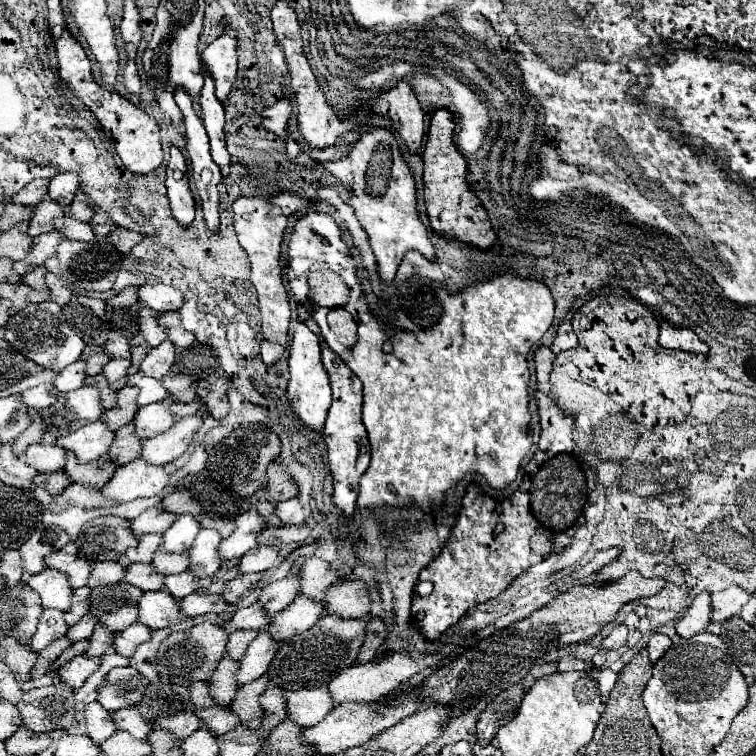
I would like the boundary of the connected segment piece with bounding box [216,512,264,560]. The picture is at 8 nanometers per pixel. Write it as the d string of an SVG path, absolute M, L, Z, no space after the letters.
M244 512L236 518L234 532L220 542L216 550L222 560L242 558L250 548L256 546L256 534L264 530L264 518L256 512Z

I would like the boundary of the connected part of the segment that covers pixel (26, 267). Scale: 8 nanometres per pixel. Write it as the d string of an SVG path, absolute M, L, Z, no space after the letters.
M58 232L40 234L38 238L34 238L28 256L26 256L24 260L20 260L20 262L14 262L12 270L14 270L16 274L20 274L20 276L32 272L32 270L34 270L36 266L40 266L46 258L50 258L50 256L56 254L56 246L58 246L60 238L62 238L62 236L60 236Z

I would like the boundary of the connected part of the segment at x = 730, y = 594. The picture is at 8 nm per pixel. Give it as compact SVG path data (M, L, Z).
M732 584L726 590L712 592L712 622L722 622L728 620L730 616L740 614L742 606L752 598L754 594Z

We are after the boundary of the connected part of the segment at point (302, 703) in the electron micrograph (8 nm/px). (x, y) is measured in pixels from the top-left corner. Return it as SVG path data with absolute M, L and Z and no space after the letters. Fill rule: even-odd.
M324 686L290 692L286 704L288 704L288 720L292 720L300 728L310 728L318 724L336 706Z

